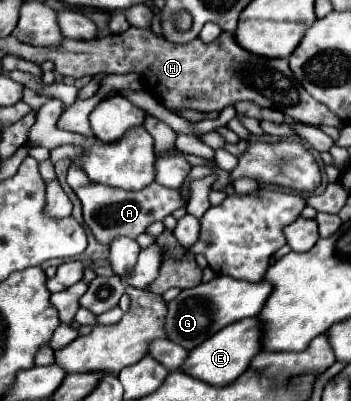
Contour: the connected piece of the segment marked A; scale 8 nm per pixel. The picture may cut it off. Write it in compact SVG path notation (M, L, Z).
M78 164L70 166L68 184L82 202L84 222L88 224L88 228L92 230L96 240L102 244L110 244L110 240L114 236L136 238L152 222L164 220L174 210L186 206L186 200L182 198L180 188L166 188L158 182L152 182L142 190L122 190L122 188L114 188L114 186L106 186L106 184L96 184L86 176L86 172Z

